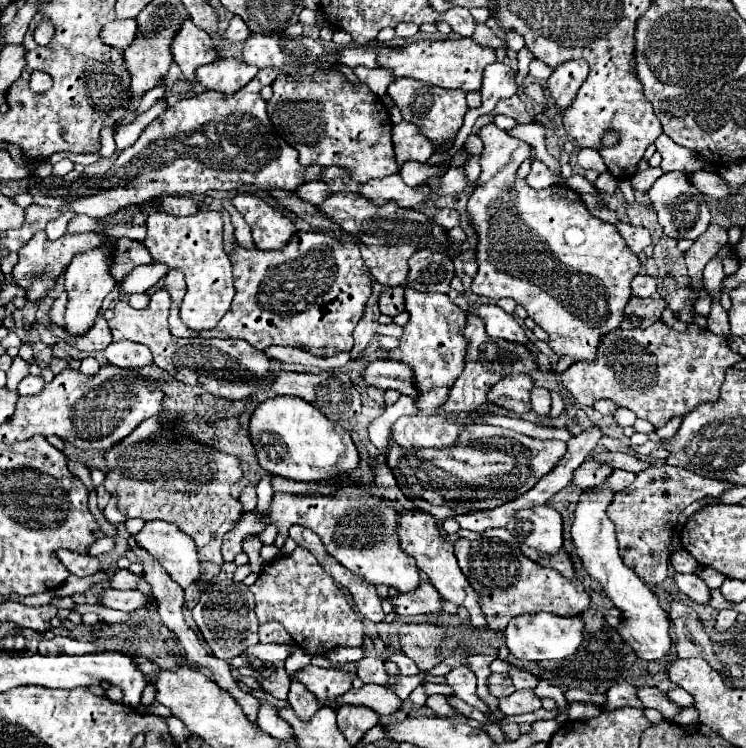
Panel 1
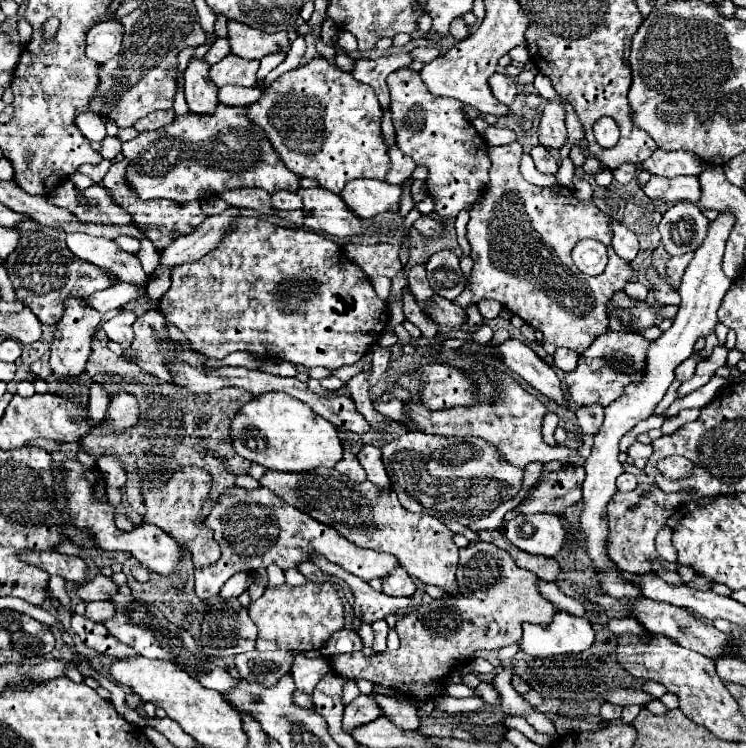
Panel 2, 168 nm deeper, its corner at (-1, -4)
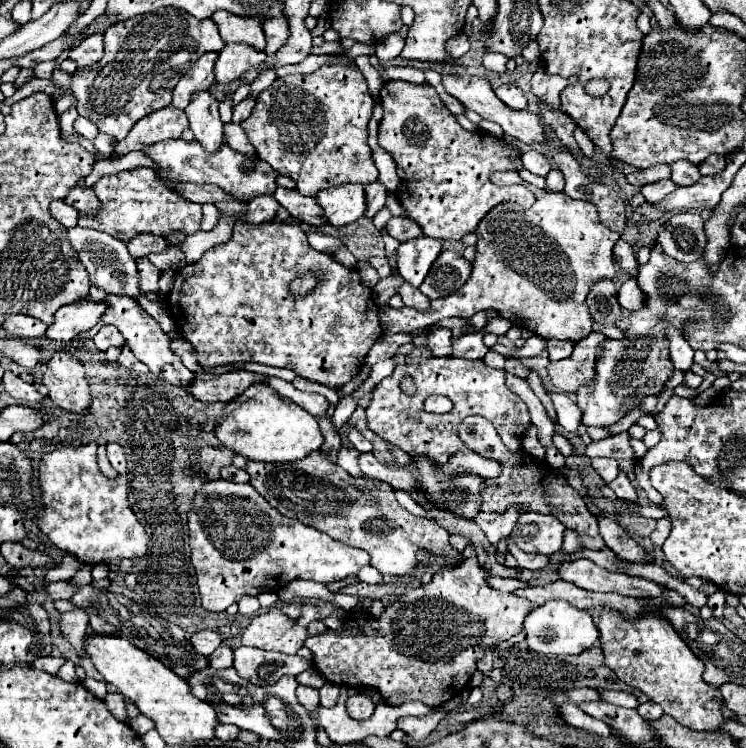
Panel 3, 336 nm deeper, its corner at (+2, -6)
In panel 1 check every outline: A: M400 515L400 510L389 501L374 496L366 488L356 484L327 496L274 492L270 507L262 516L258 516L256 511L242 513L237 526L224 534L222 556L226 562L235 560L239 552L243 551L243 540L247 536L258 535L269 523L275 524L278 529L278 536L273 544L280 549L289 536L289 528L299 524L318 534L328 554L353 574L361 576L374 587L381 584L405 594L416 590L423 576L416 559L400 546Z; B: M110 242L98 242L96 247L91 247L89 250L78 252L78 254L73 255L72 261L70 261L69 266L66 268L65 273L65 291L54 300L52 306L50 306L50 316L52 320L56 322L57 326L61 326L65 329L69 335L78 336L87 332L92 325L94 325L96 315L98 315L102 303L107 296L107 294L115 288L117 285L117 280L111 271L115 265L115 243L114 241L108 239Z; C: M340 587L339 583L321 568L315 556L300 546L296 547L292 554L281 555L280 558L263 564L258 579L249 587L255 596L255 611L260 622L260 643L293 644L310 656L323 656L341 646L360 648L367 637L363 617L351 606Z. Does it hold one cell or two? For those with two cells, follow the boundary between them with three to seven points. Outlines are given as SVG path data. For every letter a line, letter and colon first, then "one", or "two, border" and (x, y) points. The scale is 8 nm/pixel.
A: one
B: two, border (64, 291), (67, 293), (67, 304), (63, 318), (65, 328)
C: two, border (260, 624), (269, 617), (278, 621), (291, 637), (292, 643)

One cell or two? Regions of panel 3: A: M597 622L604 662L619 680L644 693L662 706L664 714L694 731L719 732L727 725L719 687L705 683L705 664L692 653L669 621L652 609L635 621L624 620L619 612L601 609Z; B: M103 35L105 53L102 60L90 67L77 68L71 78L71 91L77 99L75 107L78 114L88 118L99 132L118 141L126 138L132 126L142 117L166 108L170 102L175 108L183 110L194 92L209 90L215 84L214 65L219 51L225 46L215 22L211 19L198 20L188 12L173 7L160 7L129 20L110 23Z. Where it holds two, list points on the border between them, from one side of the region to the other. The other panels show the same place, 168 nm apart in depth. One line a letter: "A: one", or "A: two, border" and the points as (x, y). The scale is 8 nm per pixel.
A: one
B: two, border (218, 51), (206, 51), (184, 72), (172, 90), (172, 101)

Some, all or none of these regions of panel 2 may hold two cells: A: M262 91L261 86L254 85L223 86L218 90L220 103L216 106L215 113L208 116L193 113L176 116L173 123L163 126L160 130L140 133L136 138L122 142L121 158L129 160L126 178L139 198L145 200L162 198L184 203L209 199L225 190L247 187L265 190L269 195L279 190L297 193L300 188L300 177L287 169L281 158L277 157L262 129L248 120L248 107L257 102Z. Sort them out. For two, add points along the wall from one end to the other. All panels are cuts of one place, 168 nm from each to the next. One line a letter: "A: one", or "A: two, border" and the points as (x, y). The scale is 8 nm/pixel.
A: two, border (219, 103), (234, 106), (245, 105), (247, 107)

